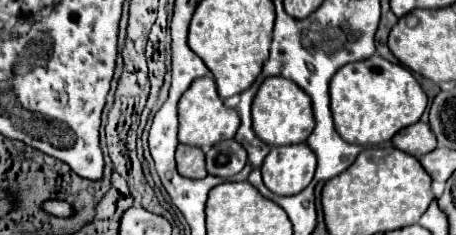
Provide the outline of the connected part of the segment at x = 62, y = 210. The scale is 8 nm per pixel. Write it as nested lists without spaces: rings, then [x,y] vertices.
[[[46,200],[42,204],[42,210],[46,210],[48,214],[54,214],[54,216],[70,216],[72,214],[72,206],[64,200]]]

